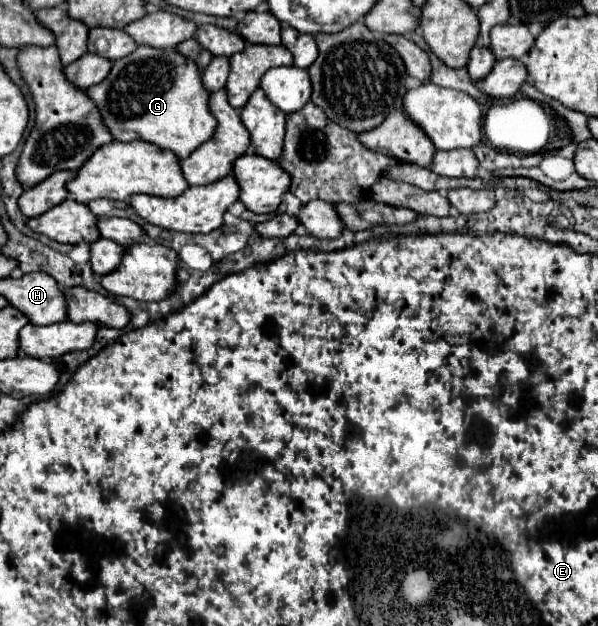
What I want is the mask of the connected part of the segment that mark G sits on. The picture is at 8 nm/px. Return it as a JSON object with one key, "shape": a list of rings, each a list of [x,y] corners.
{"shape":[[[138,46],[130,56],[114,62],[106,80],[90,86],[86,92],[98,104],[104,122],[116,140],[146,140],[160,148],[172,150],[178,158],[190,156],[198,144],[206,142],[206,138],[214,134],[214,126],[218,124],[214,122],[210,110],[206,110],[206,98],[210,98],[210,92],[202,86],[202,72],[194,62],[190,62],[190,58],[182,58],[176,48],[162,50],[152,46]]]}

